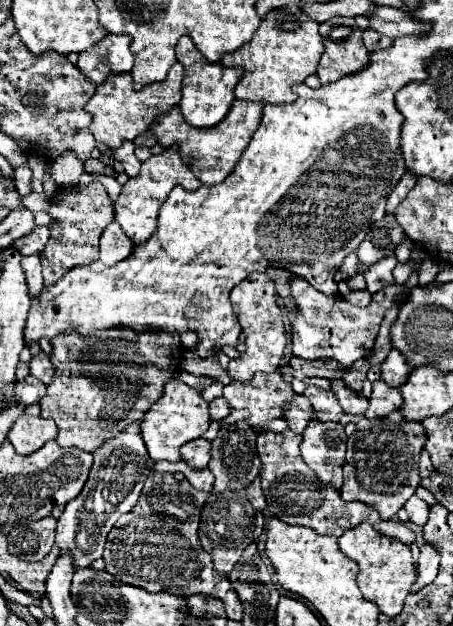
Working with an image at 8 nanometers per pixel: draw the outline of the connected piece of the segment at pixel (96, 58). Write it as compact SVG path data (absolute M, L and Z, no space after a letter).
M107 34L103 40L79 54L77 68L95 84L101 84L111 74L129 72L133 66L129 44L131 40L125 34Z

